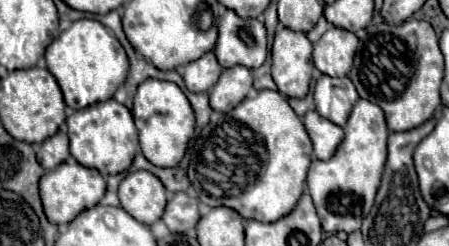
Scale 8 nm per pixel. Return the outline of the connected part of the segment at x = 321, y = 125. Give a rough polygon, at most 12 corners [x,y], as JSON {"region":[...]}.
{"region":[[317,111],[303,115],[317,159],[329,159],[343,129]]}

